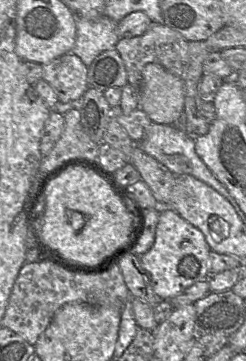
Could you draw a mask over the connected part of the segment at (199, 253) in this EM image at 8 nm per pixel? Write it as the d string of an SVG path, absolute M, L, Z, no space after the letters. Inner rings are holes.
M160 207L154 243L146 253L139 256L139 263L146 271L155 294L162 300L170 300L193 284L207 279L210 252L199 229L171 207Z

